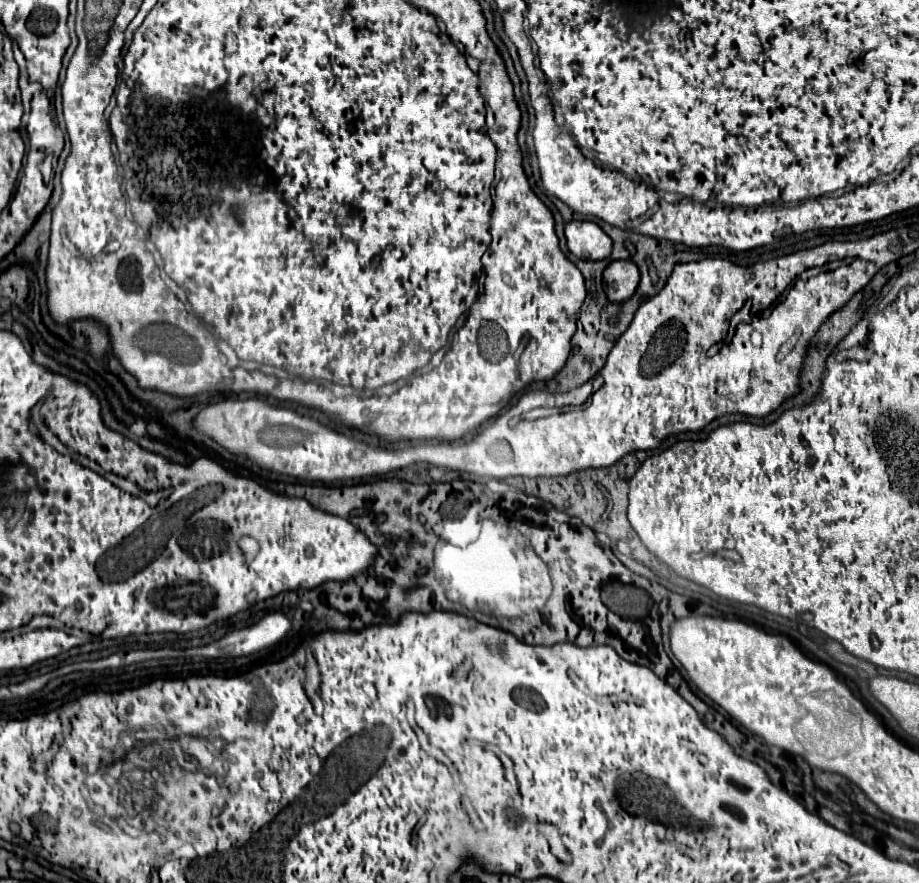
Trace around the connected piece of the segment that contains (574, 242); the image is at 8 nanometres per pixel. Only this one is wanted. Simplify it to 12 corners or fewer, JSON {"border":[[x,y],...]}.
{"border":[[592,220],[566,224],[568,248],[582,260],[604,260],[610,236]]}

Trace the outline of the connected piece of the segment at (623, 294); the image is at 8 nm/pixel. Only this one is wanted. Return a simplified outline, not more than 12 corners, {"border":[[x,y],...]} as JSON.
{"border":[[632,260],[604,268],[610,302],[628,300],[640,282]]}

